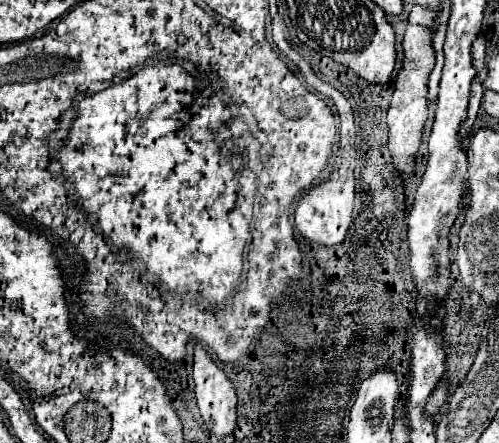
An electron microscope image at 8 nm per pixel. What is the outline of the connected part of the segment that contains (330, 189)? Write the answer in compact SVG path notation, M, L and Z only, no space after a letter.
M336 168L328 182L312 188L308 194L302 196L302 200L296 206L294 224L298 232L316 244L324 246L336 246L342 244L350 224L352 224L352 212L354 212L354 198L356 198L356 178L354 168Z

